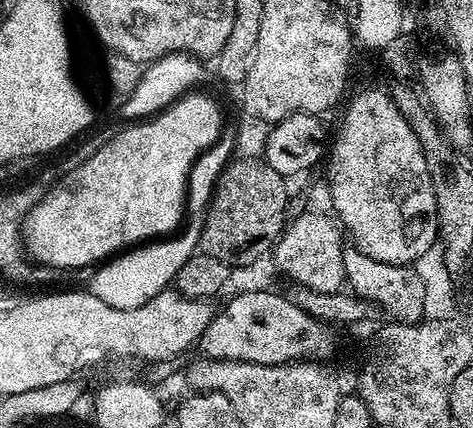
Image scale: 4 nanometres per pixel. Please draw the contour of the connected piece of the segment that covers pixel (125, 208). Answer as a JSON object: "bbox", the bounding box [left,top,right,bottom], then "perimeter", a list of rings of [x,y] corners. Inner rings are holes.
{"bbox":[23,91,223,271],"perimeter":[[[190,91],[184,97],[180,97],[173,104],[161,110],[160,113],[148,118],[138,120],[136,123],[129,123],[114,135],[110,141],[105,141],[82,165],[77,165],[53,190],[46,192],[42,199],[34,209],[25,216],[23,222],[23,248],[32,260],[39,265],[50,265],[55,270],[64,271],[64,269],[81,269],[84,265],[96,266],[98,263],[104,262],[106,259],[112,258],[114,255],[120,254],[122,251],[128,250],[130,247],[136,246],[138,243],[149,243],[154,239],[164,238],[166,235],[172,234],[173,228],[177,224],[182,224],[183,210],[186,208],[186,181],[189,173],[192,171],[192,165],[196,163],[196,159],[205,149],[211,148],[223,134],[221,128],[221,109],[209,97],[204,97],[201,91]]]}

